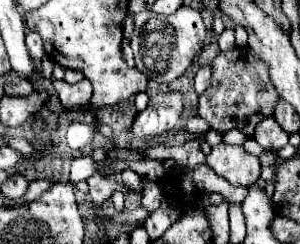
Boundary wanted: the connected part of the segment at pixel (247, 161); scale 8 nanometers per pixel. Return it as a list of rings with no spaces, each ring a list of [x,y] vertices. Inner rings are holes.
[[[221,143],[207,155],[207,165],[231,185],[249,187],[261,177],[261,159],[247,153],[243,145]]]

